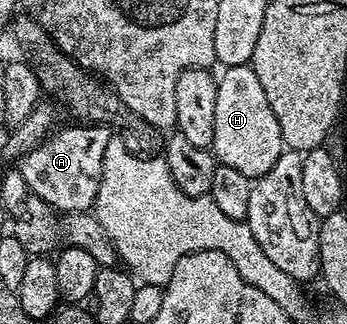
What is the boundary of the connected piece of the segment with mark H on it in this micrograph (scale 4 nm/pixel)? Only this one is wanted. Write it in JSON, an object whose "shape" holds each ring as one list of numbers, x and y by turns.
{"shape":[[252,66,226,67,220,73,215,93,215,137,211,150,220,166,236,169,252,181,267,173,286,150,279,133,279,121,275,121,275,113,271,113,267,93,263,93,263,85,259,85,259,77,255,77]]}

